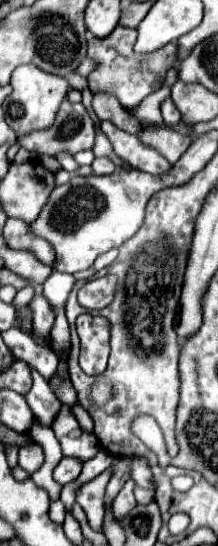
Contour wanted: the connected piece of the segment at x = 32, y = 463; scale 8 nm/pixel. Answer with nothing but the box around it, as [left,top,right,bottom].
[19,445,45,475]

